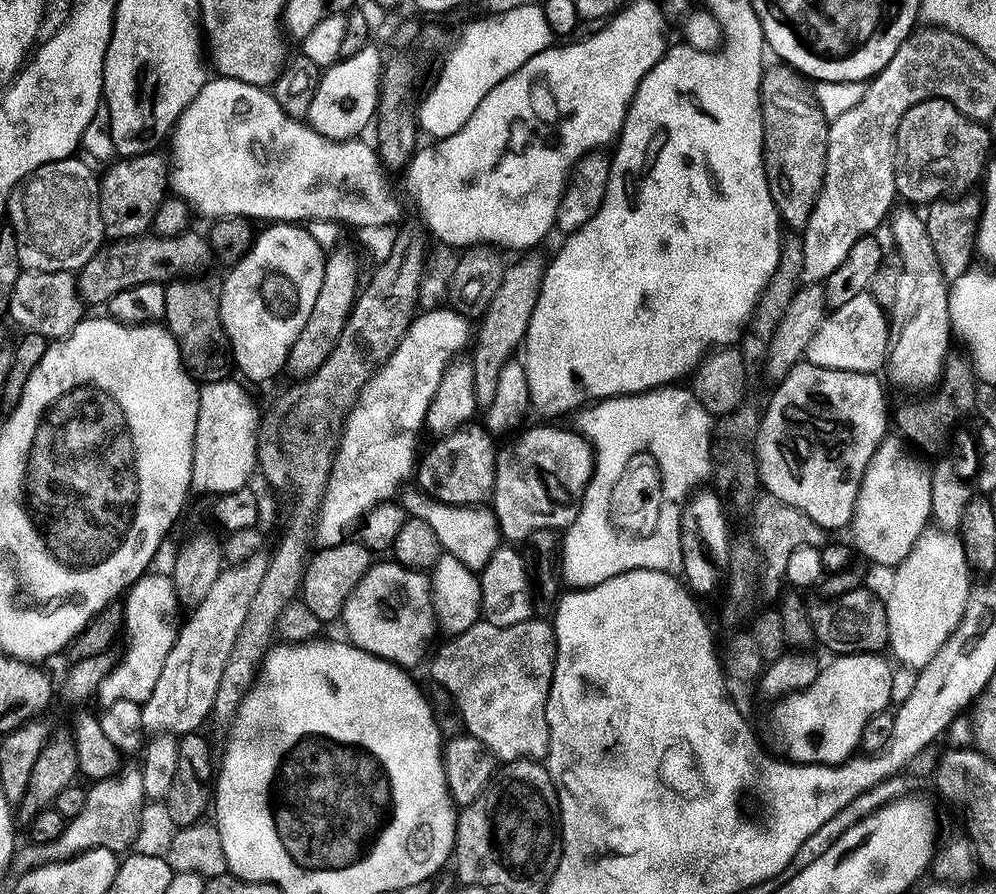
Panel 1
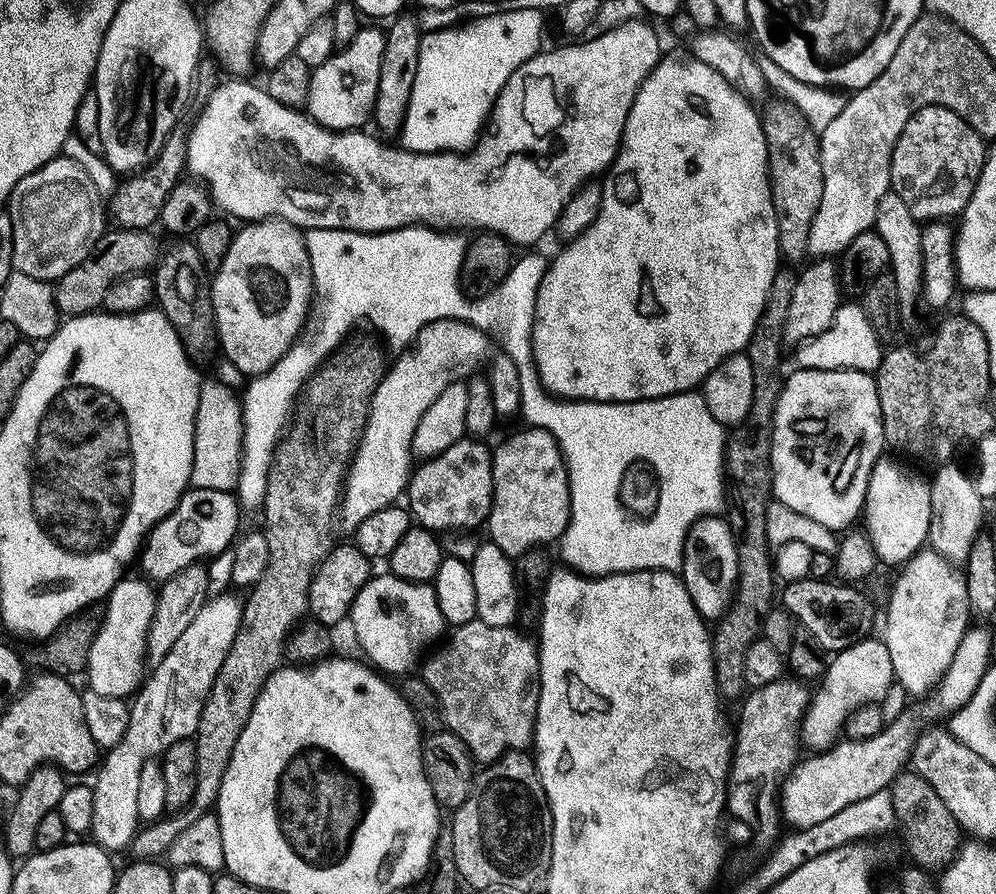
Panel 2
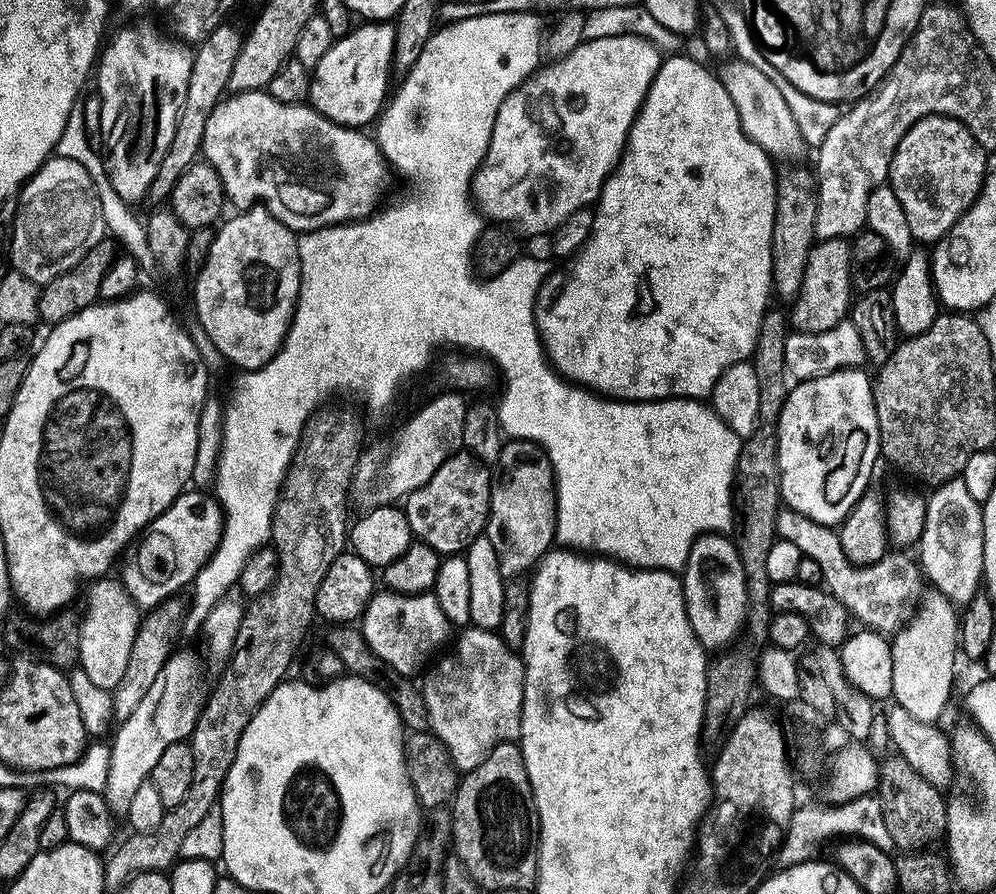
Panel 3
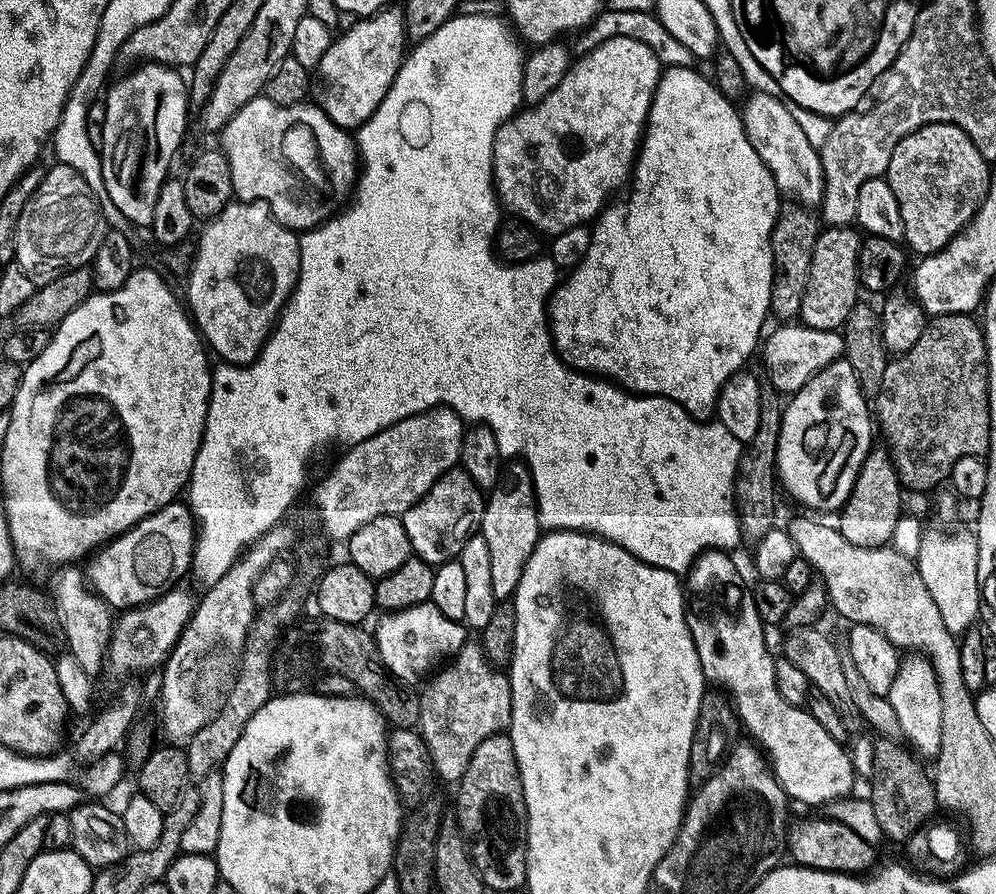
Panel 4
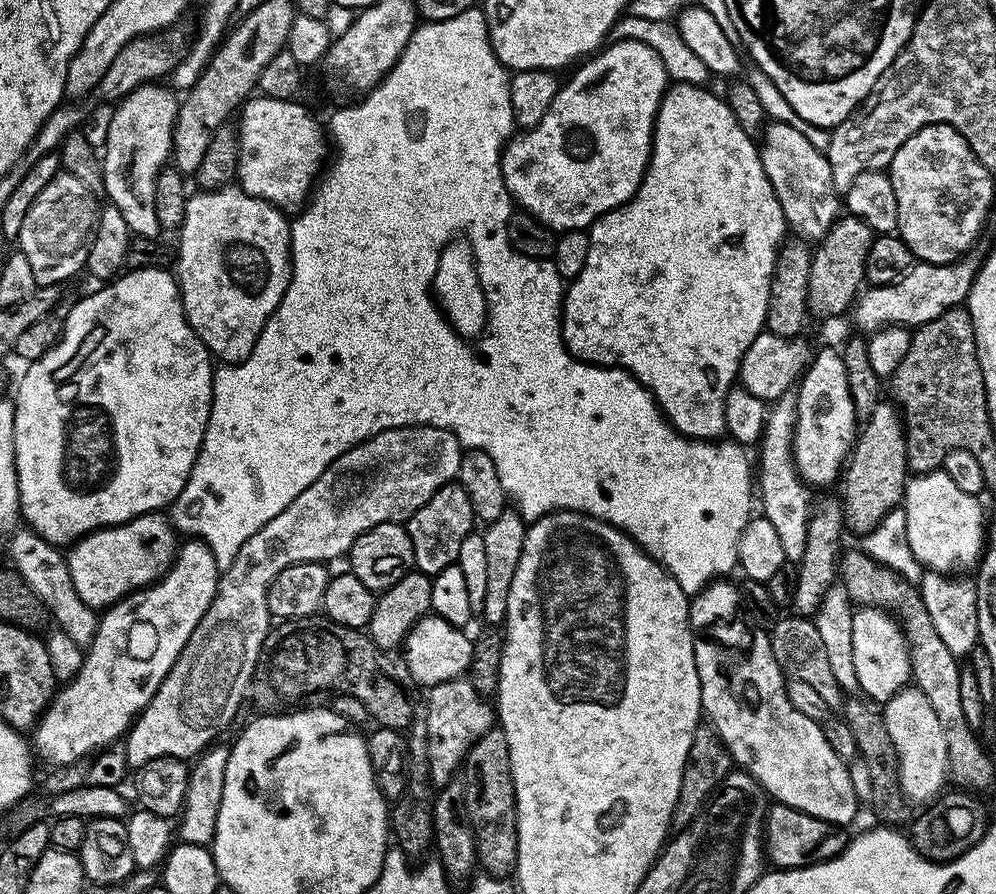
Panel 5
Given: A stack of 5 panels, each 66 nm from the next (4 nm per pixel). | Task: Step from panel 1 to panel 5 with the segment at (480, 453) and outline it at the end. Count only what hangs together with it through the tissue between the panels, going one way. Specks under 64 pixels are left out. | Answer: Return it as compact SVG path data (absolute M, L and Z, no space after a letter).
M453 482L439 488L434 498L430 498L426 506L422 506L406 521L410 542L414 546L415 571L433 577L446 570L446 566L455 564L462 542L466 542L476 523L474 506L470 506L470 494L466 494L460 483Z

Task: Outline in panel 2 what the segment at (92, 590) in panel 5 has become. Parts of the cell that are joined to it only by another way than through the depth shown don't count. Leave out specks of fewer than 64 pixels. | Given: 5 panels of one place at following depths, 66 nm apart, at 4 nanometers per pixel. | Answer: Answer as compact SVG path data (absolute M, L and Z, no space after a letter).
M189 487L180 496L174 510L170 510L170 514L166 514L166 518L158 521L148 533L138 553L138 565L145 572L143 575L149 581L163 582L191 564L227 553L241 531L240 512L242 505L231 491Z

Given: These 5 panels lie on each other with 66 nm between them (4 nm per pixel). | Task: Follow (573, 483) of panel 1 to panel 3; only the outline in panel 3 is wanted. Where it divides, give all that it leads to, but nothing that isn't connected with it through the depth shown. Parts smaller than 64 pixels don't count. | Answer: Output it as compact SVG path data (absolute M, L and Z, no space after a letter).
M509 439L500 451L499 468L500 473L495 473L492 486L486 534L490 538L490 546L494 546L494 554L498 554L498 570L504 577L511 578L523 576L529 570L535 569L541 557L553 547L556 534L556 493L552 467L542 455L539 446L531 440Z

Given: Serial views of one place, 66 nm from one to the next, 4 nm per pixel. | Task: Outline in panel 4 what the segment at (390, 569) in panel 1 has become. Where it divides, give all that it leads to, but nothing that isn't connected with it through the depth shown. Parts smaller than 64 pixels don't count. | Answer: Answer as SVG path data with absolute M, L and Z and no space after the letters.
M433 601L415 604L397 612L384 612L381 617L374 627L380 657L384 665L405 682L420 679L432 666L439 665L441 657L441 660L451 659L468 642L467 627L461 621L449 618Z

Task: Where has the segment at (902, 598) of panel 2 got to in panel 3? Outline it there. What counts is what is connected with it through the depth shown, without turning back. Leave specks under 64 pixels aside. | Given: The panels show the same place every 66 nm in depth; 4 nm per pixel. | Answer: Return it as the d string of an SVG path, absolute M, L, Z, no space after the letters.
M925 591L914 615L907 621L906 626L901 627L891 637L890 643L892 645L892 669L894 670L891 699L904 706L908 715L916 720L928 724L939 721L939 716L943 714L944 707L947 706L948 699L952 696L952 671L955 670L956 658L958 659L957 609L940 592Z

